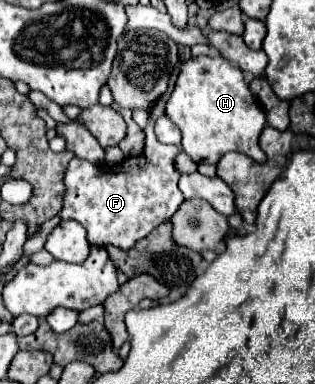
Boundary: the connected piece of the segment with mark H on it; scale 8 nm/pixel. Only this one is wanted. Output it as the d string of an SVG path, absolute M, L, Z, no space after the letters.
M200 55L182 63L176 87L166 103L166 115L182 133L182 149L194 163L216 165L228 151L244 153L262 163L266 155L258 147L258 137L266 125L266 115L242 77L242 71L220 55Z

